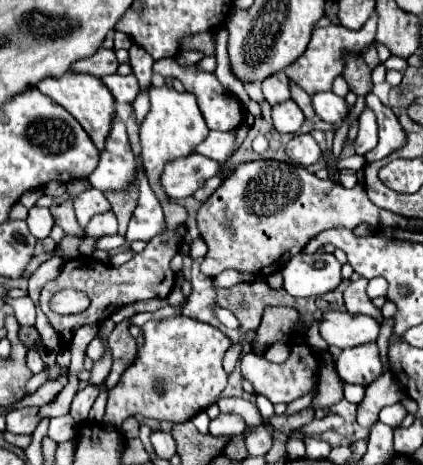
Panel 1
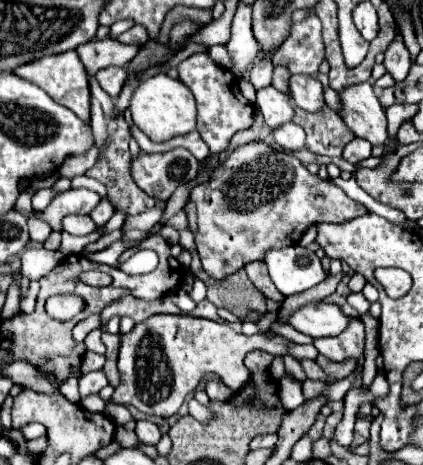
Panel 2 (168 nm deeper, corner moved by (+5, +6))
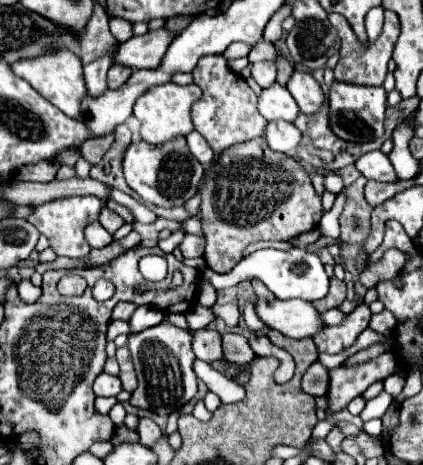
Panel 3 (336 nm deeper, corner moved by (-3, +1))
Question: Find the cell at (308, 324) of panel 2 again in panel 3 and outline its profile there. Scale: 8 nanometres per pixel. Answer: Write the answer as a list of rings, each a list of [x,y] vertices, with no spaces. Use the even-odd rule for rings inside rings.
[[[274,299],[270,303],[258,301],[256,313],[270,329],[276,329],[292,339],[314,337],[320,329],[326,327],[322,315],[314,309],[314,305],[300,299]]]

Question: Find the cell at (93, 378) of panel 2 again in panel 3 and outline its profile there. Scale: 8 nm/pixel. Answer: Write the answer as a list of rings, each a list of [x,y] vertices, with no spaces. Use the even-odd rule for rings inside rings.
[[[100,373],[94,381],[94,393],[96,395],[102,395],[102,397],[112,397],[112,395],[118,395],[122,391],[122,385],[120,385],[120,379],[114,377],[114,375],[108,375],[108,373]]]

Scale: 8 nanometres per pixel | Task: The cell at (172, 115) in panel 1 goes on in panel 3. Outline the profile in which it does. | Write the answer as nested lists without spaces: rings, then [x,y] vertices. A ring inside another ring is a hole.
[[[164,83],[164,85],[156,85],[156,87],[148,89],[144,95],[140,95],[134,105],[134,117],[138,117],[142,121],[142,127],[140,127],[142,139],[152,145],[160,145],[164,141],[172,141],[172,137],[180,137],[180,135],[184,137],[190,131],[194,131],[194,125],[190,119],[190,109],[200,99],[200,95],[202,95],[202,91],[194,83],[190,83],[186,87],[180,87],[176,83]]]

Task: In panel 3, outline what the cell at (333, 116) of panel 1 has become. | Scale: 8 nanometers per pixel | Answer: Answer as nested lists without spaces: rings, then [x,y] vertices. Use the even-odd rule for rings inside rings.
[[[294,71],[286,89],[292,93],[302,113],[318,113],[320,107],[324,105],[324,91],[320,83],[308,73]]]

